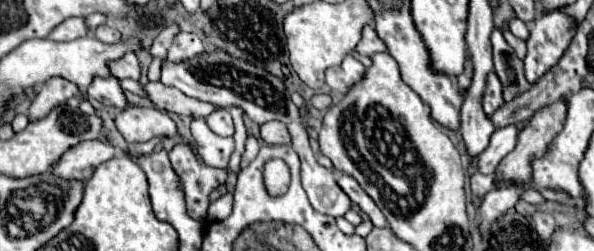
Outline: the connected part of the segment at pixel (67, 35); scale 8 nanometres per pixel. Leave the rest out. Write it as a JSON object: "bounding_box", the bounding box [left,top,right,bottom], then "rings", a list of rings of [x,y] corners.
{"bounding_box":[50,17,88,41],"rings":[[[72,17],[66,19],[64,23],[60,23],[60,27],[56,27],[56,31],[52,31],[50,39],[56,41],[74,41],[78,37],[86,37],[88,35],[88,27],[84,17]]]}

